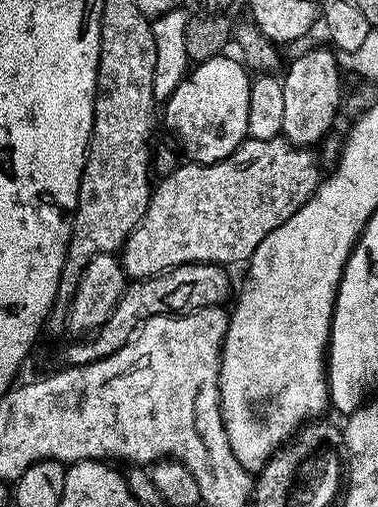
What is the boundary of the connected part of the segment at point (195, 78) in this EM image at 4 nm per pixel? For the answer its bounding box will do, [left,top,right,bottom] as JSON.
[165,57,252,164]

